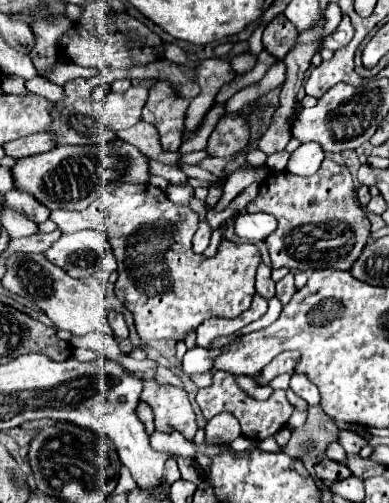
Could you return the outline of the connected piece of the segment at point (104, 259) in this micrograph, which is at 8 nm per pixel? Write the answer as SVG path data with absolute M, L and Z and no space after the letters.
M94 230L62 234L44 256L72 278L86 278L100 268L108 272L116 270L114 252L108 240Z

